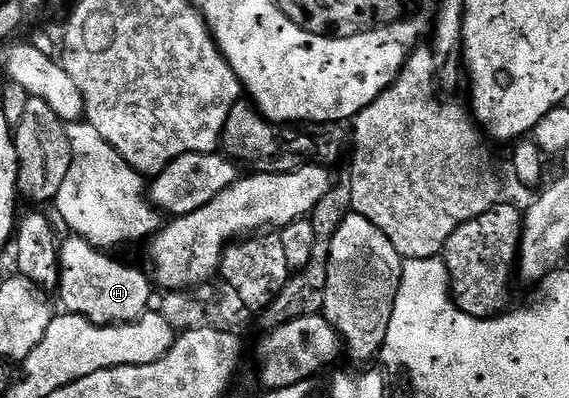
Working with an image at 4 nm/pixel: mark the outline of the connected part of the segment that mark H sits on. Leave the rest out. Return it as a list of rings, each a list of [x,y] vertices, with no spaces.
[[[68,236],[68,239],[59,243],[60,247],[60,285],[58,295],[65,311],[69,314],[78,314],[83,318],[89,318],[100,326],[111,326],[118,322],[135,322],[149,309],[148,301],[152,298],[154,283],[147,273],[144,274],[136,266],[127,266],[116,258],[111,258],[111,253],[103,249],[91,246],[84,238]]]

